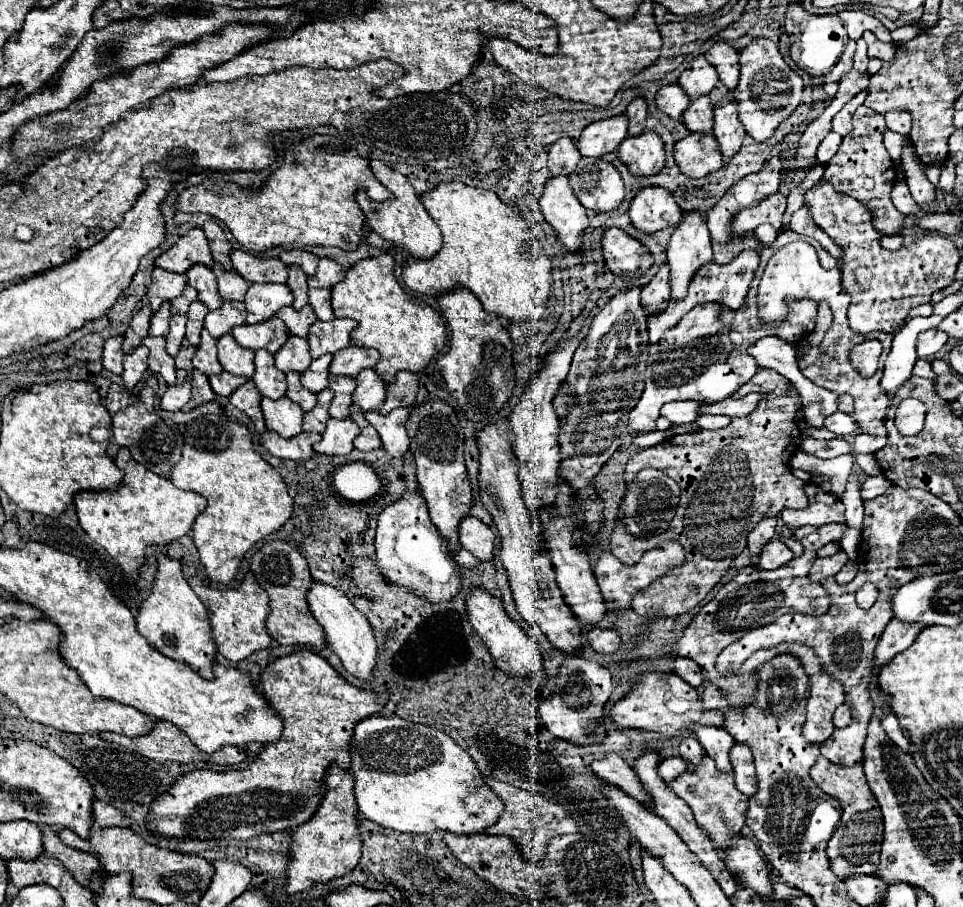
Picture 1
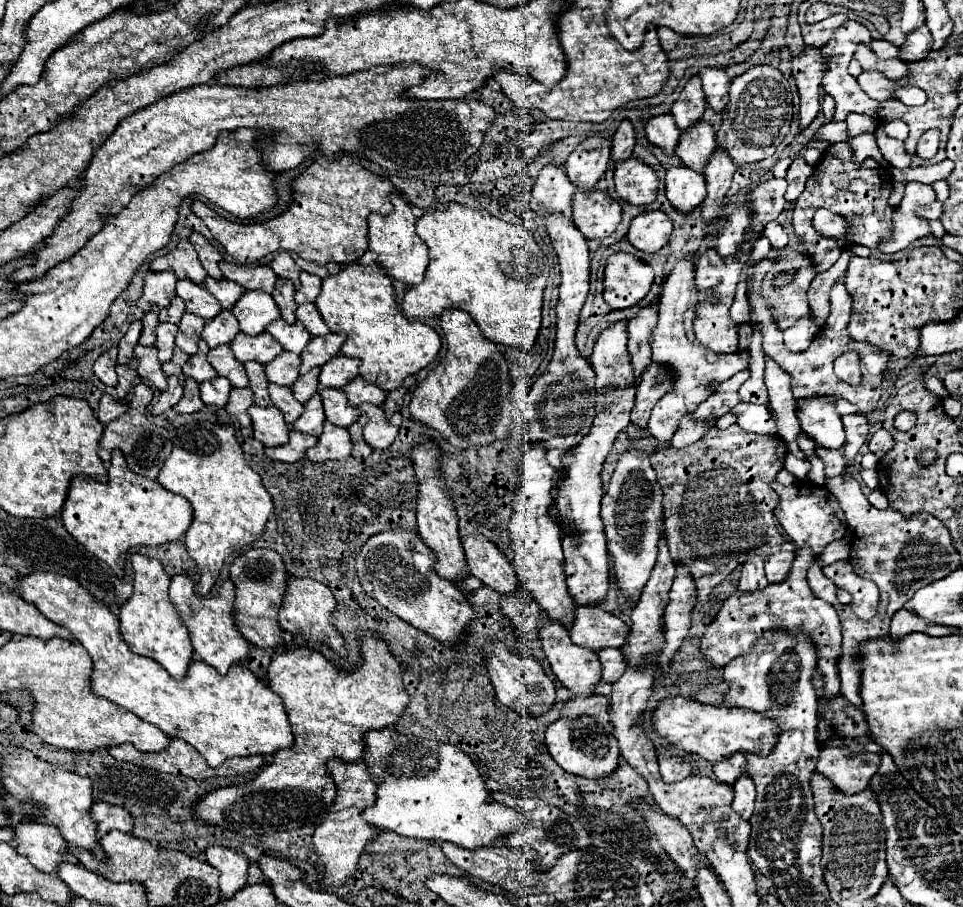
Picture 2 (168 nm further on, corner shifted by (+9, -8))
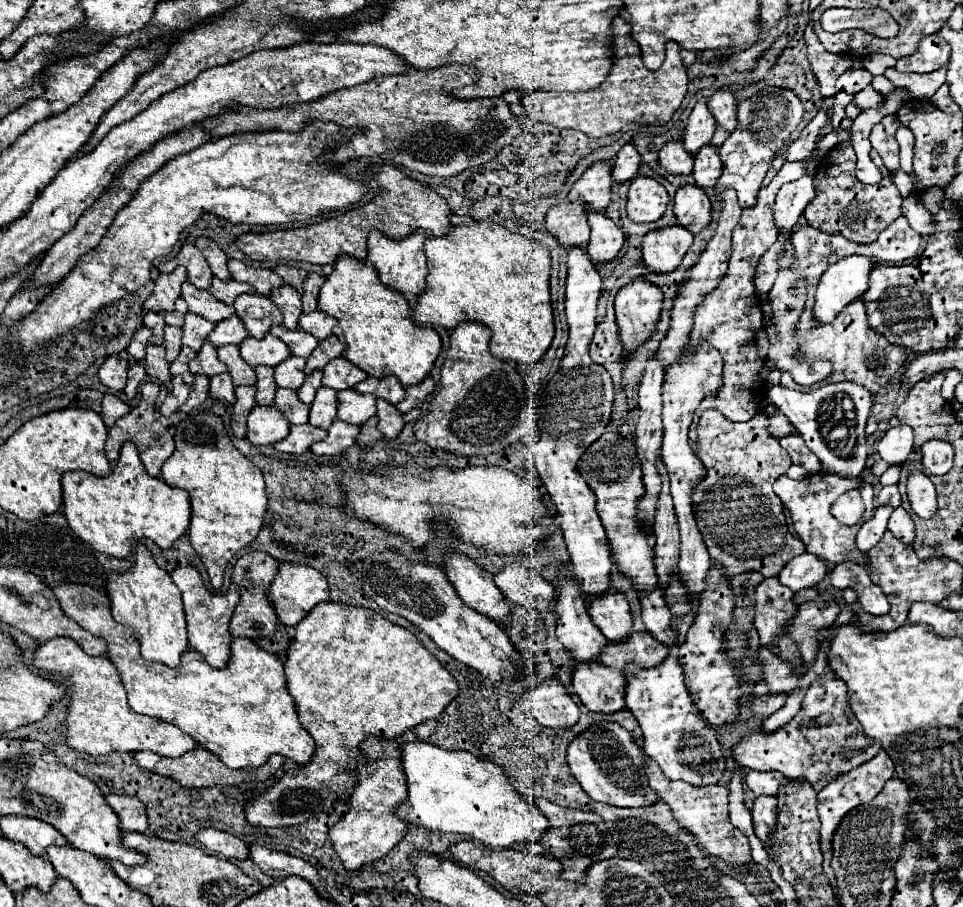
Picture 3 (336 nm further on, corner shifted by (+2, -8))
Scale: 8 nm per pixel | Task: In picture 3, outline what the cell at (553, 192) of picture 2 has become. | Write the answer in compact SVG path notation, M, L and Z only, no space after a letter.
M557 199L557 203L547 209L545 227L567 249L575 245L585 249L589 243L589 223L581 203Z

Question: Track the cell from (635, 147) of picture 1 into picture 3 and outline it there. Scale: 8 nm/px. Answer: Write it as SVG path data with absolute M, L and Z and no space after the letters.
M637 175L635 179L631 179L627 193L627 215L637 223L657 221L665 213L667 201L669 195L661 183L651 177Z

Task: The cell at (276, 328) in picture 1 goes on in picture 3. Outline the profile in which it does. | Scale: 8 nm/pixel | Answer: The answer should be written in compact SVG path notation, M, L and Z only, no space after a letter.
M267 335L263 339L253 339L247 337L241 345L241 357L251 365L267 365L267 367L275 367L281 361L285 361L291 353L287 351L287 345L281 339L275 339L275 335Z

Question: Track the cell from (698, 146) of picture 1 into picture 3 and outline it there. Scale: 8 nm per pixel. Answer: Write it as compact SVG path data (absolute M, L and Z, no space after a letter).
M683 185L675 195L675 215L679 225L699 233L711 221L711 201L699 185Z

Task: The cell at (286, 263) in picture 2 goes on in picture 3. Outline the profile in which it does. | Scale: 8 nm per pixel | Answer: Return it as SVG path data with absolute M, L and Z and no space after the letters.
M277 265L275 273L281 275L287 285L293 285L299 293L303 293L303 279L307 275L305 269L297 269L297 267L289 267L289 265Z

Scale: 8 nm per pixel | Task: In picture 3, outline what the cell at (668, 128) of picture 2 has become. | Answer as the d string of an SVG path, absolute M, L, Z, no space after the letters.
M671 139L659 149L659 163L669 173L681 173L687 175L693 171L693 155L683 147L681 141Z

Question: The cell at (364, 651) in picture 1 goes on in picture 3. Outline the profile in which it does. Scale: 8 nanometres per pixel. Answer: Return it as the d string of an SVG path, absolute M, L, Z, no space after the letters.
M281 563L269 593L279 621L297 625L319 601L329 601L329 583L307 565Z

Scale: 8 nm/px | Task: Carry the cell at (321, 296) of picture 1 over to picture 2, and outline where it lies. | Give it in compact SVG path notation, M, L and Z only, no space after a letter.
M306 303L306 305L300 305L296 307L296 319L308 329L310 335L318 337L318 335L328 335L330 329L326 327L322 315L318 313L316 305L314 303Z

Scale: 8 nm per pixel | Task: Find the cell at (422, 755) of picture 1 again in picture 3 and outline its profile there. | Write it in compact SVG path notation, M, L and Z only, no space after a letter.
M401 741L401 761L403 761L403 771L407 775L409 795L407 801L399 803L395 813L399 815L399 819L405 819L407 825L423 827L427 831L437 831L437 833L469 835L491 849L497 847L507 849L513 843L521 843L521 841L527 843L539 841L541 833L549 827L549 821L539 811L539 807L523 799L509 785L505 773L495 763L481 761L467 751L447 751L443 747L437 747L433 743L423 743L423 741Z

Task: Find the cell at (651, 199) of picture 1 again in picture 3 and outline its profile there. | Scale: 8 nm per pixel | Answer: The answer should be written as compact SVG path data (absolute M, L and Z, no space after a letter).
M679 225L649 231L643 237L643 263L651 271L673 271L693 243L693 235Z

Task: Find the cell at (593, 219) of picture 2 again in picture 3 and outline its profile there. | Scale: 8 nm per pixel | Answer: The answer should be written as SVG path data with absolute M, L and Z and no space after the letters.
M589 211L587 219L591 225L591 239L587 245L587 253L591 255L593 263L611 261L625 243L625 235L621 227L615 225L607 217L607 213L601 211Z

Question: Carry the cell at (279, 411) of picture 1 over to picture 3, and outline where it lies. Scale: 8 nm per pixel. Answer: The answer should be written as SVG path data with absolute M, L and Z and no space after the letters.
M255 407L247 419L247 439L253 445L271 445L287 437L289 421L273 407Z

